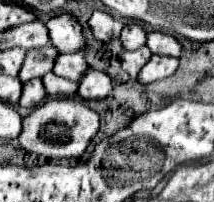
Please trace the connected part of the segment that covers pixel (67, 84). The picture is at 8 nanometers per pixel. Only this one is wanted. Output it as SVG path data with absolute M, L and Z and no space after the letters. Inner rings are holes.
M55 73L43 75L43 85L45 85L47 95L51 95L51 97L55 97L55 95L73 97L75 95L75 87L77 87L77 83L71 83L69 79L63 79L63 77L57 77Z

